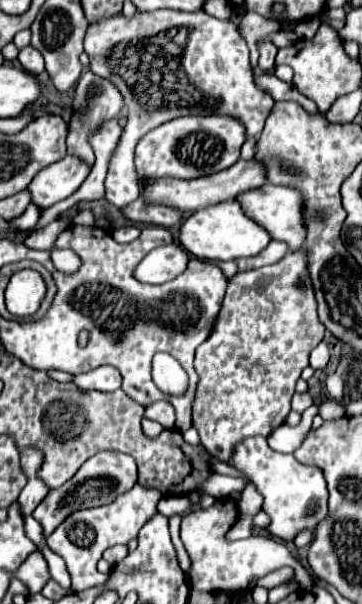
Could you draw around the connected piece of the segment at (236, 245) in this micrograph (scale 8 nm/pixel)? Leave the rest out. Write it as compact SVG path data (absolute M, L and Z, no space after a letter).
M237 200L219 202L207 208L201 208L187 216L181 224L181 244L197 258L209 260L239 260L253 258L271 242L271 234L253 218L249 218Z

